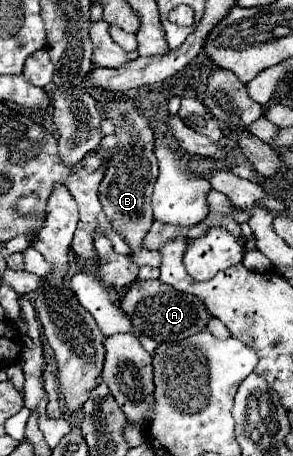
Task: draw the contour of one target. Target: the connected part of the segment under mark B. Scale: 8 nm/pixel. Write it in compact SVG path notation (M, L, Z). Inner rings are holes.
M114 100L104 106L106 118L110 118L116 124L116 136L118 146L114 148L114 158L110 160L108 168L104 170L104 180L98 186L98 198L104 208L104 214L108 220L112 220L112 228L130 244L132 248L132 260L138 266L156 266L160 268L162 256L160 252L142 250L142 238L148 234L150 224L154 220L152 206L150 206L150 194L152 186L158 178L158 162L154 158L154 136L148 126L148 120L132 106L130 100Z

